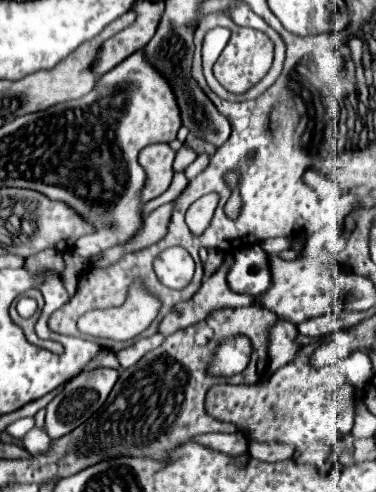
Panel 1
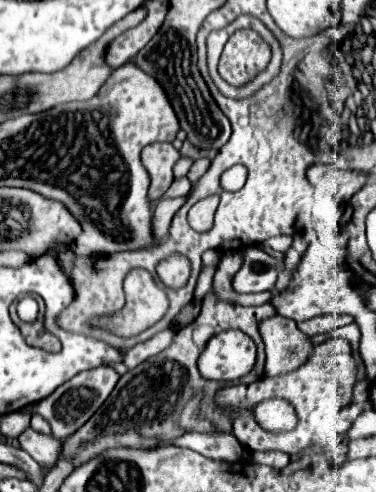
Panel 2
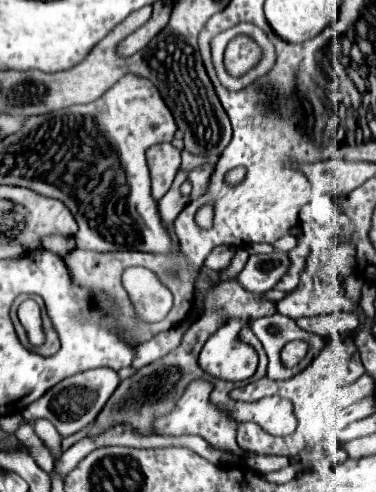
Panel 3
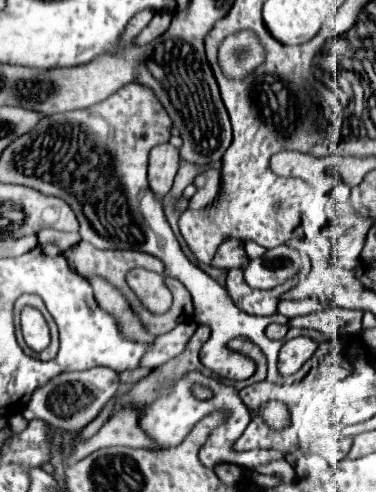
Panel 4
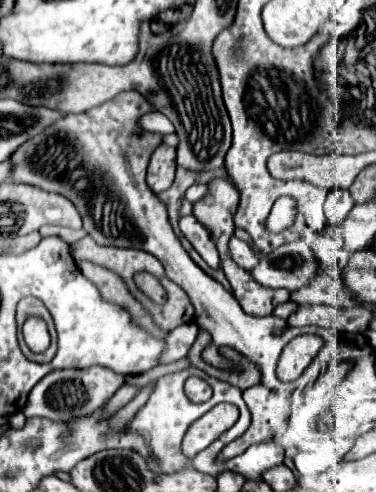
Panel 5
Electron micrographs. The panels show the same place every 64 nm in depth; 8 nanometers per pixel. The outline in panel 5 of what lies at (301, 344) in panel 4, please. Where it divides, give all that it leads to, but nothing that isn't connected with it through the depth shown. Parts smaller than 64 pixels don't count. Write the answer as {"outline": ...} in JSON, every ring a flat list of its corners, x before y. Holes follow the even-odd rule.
{"outline":[[304,334,290,340,290,344,284,348,282,358,278,362,278,378,284,382,292,382,304,374,304,370,310,366,310,362,316,358,320,348,324,346,322,338,336,338,334,336,316,336,316,334]]}

